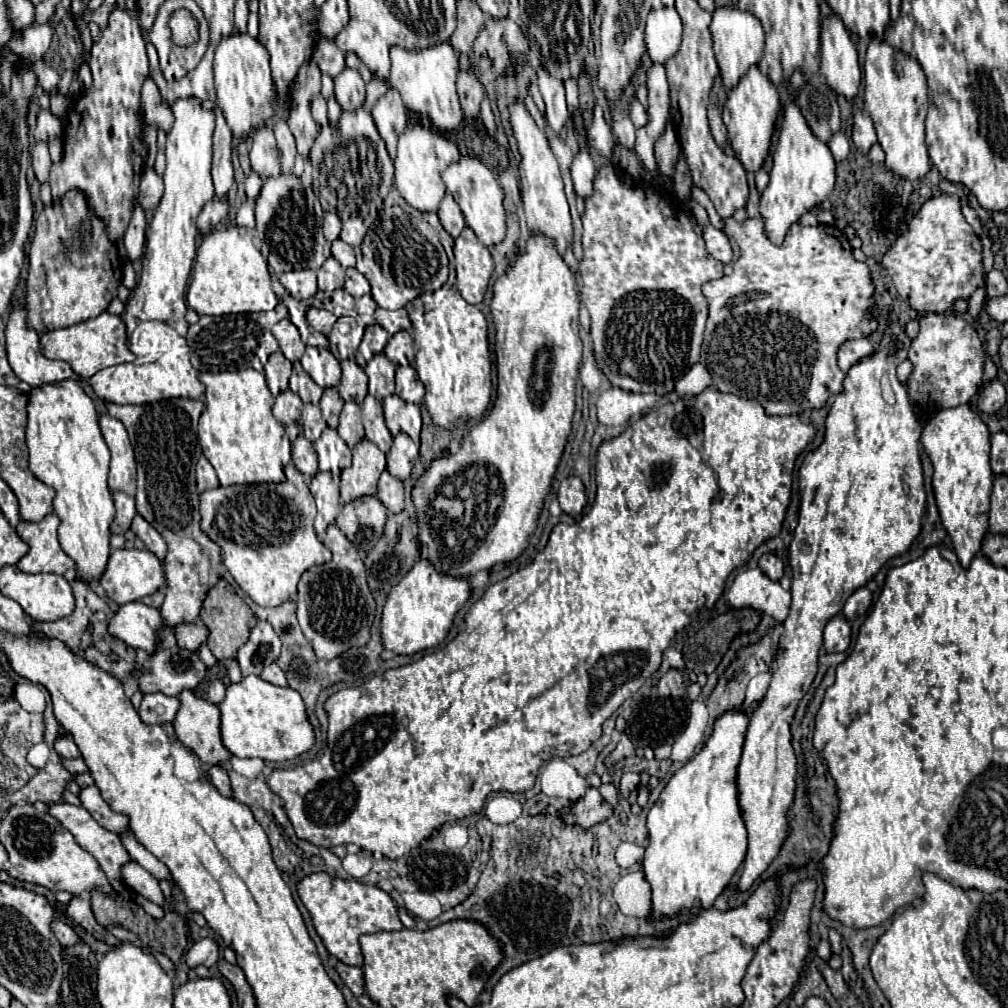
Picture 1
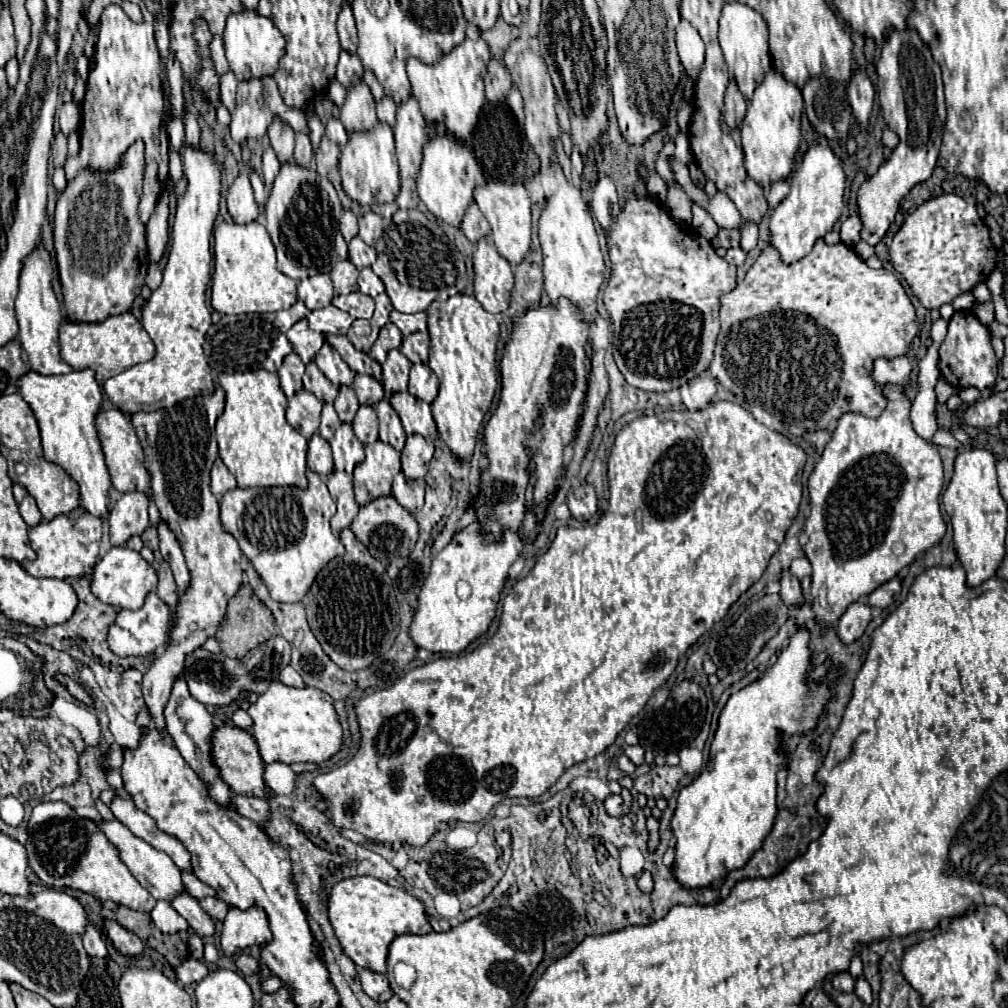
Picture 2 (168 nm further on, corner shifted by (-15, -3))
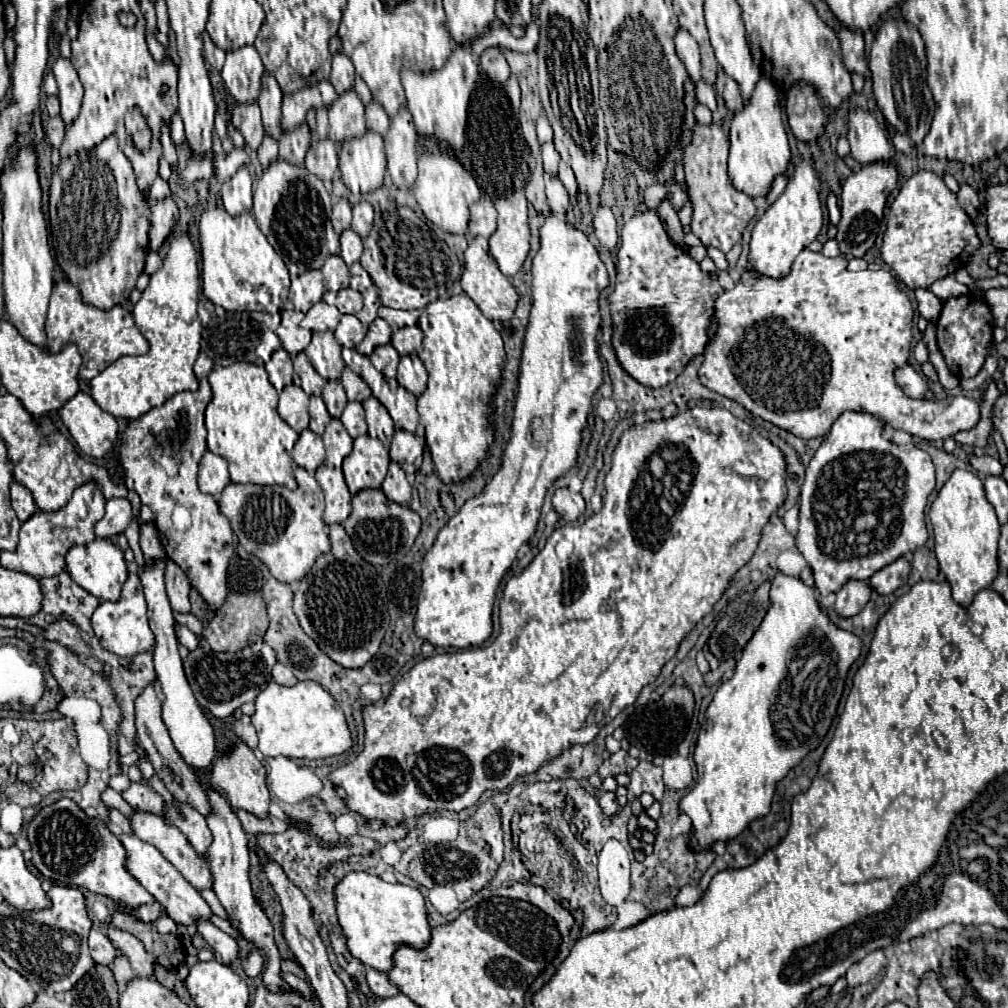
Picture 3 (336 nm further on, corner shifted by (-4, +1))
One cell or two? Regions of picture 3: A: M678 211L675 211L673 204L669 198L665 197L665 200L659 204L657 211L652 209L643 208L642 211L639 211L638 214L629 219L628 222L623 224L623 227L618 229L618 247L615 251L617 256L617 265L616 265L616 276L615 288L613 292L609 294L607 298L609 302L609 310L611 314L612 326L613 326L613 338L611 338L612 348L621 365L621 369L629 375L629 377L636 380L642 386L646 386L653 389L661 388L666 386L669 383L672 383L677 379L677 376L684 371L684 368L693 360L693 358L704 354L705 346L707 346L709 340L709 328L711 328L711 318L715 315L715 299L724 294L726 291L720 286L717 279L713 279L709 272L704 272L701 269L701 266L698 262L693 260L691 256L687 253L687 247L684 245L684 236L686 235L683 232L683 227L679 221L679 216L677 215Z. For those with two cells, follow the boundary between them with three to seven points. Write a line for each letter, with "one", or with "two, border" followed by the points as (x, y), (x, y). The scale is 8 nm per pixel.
A: two, border (656, 211), (666, 234), (674, 243), (684, 246)

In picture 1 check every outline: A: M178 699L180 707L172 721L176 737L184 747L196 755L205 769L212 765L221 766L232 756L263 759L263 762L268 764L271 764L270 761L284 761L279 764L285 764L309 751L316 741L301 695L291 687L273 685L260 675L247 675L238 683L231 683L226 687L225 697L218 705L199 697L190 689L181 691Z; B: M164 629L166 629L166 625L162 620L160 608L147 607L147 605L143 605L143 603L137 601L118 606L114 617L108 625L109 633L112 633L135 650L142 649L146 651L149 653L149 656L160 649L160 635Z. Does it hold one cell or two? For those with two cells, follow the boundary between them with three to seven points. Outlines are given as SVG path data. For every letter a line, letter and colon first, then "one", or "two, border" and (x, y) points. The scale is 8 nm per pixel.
A: two, border (218, 705), (220, 741), (232, 755)
B: one

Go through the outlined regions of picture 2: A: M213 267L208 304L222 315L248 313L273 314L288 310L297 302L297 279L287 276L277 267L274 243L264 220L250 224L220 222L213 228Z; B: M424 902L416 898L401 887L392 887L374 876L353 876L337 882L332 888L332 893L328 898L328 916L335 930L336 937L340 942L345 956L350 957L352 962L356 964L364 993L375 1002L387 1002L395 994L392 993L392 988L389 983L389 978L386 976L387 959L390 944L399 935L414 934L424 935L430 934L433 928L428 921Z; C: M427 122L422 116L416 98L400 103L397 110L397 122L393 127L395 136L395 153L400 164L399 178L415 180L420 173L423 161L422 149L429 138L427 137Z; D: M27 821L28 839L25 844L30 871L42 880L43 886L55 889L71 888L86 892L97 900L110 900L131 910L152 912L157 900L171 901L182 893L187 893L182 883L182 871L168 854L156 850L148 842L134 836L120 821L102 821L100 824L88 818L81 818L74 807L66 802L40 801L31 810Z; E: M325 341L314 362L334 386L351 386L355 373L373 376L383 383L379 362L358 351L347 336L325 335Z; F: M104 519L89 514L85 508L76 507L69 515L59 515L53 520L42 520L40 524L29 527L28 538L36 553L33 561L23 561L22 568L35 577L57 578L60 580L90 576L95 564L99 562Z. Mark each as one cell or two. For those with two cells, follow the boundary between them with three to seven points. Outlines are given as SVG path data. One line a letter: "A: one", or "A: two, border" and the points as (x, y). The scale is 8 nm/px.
A: one
B: two, border (357, 967), (359, 965), (384, 974)
C: one
D: two, border (99, 824), (99, 829), (119, 851), (119, 857), (131, 875), (156, 900)
E: two, border (326, 342), (339, 354), (354, 373)
F: one

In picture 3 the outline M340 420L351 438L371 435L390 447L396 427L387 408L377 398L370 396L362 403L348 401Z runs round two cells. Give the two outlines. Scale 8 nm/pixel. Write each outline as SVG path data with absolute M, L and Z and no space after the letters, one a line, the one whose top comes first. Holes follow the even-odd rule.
M373 396L362 402L362 405L366 424L368 424L368 435L378 438L385 447L389 448L396 427L394 427L394 422L387 412L387 408Z
M348 401L340 416L340 420L351 438L356 439L362 435L368 435L368 424L366 424L362 403Z

